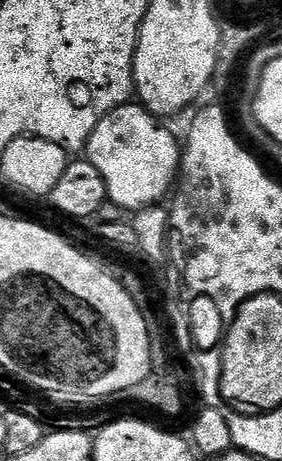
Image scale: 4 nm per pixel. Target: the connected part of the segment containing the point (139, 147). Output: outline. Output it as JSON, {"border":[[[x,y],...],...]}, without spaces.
{"border":[[[130,102],[111,109],[85,145],[84,155],[103,174],[108,199],[121,208],[140,210],[160,205],[178,179],[182,149],[179,140],[177,144],[161,124],[164,123],[140,103]]]}

